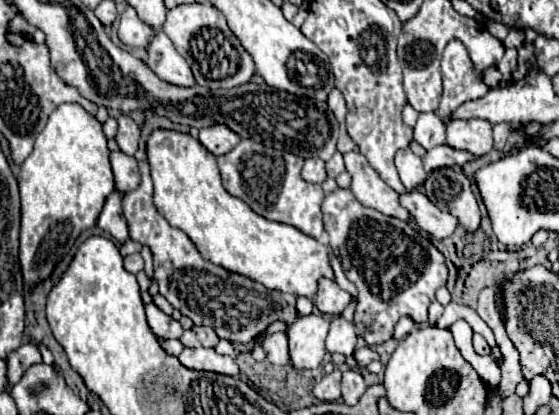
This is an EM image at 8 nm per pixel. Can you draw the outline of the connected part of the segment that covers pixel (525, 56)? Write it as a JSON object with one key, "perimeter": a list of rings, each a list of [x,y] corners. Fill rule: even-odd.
{"perimeter":[[[524,44],[522,48],[518,48],[518,70],[514,72],[514,82],[516,80],[520,80],[520,78],[524,78],[524,74],[526,74],[526,70],[528,70],[528,66],[536,66],[536,58],[534,58],[534,46],[532,44]]]}

